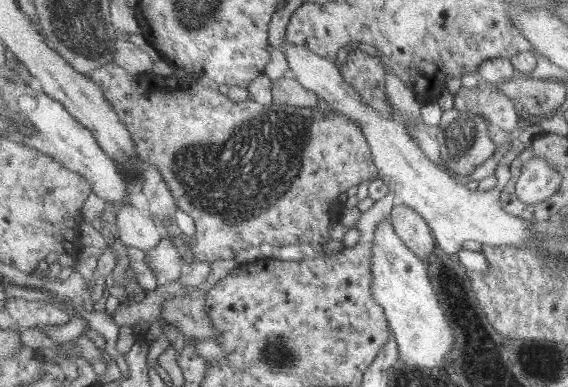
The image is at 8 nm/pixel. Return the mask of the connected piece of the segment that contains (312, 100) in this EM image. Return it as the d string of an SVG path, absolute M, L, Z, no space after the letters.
M285 75L271 85L271 102L292 104L302 108L317 108L319 96L308 90L293 75Z

